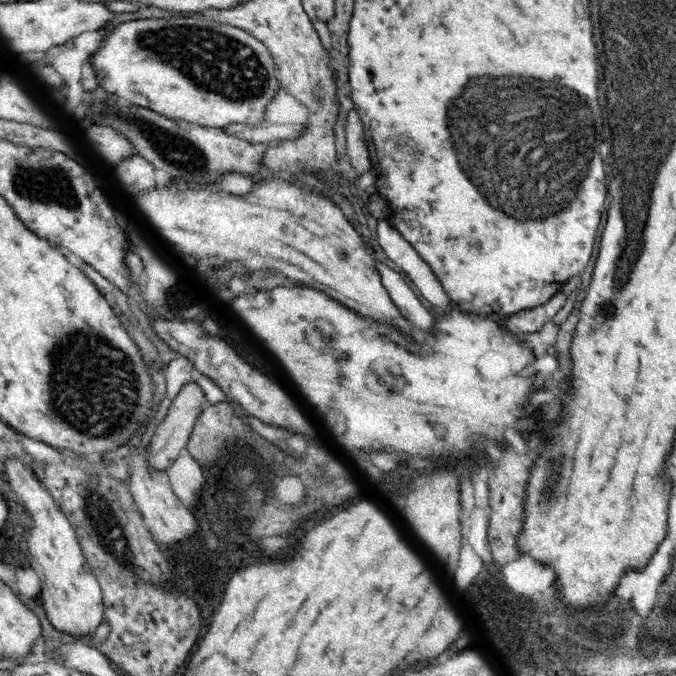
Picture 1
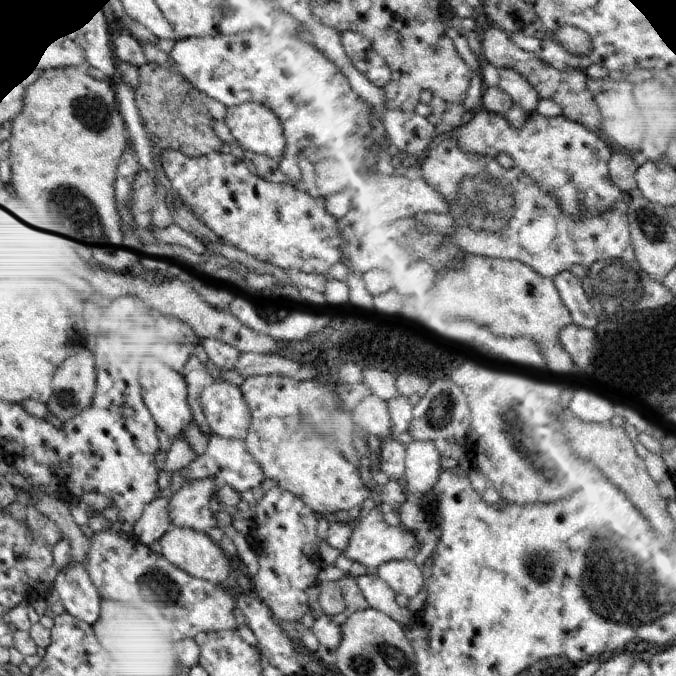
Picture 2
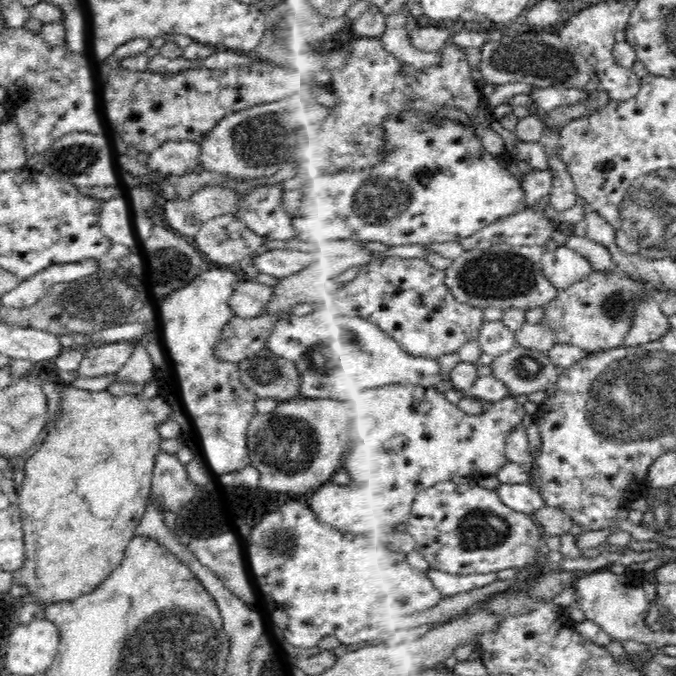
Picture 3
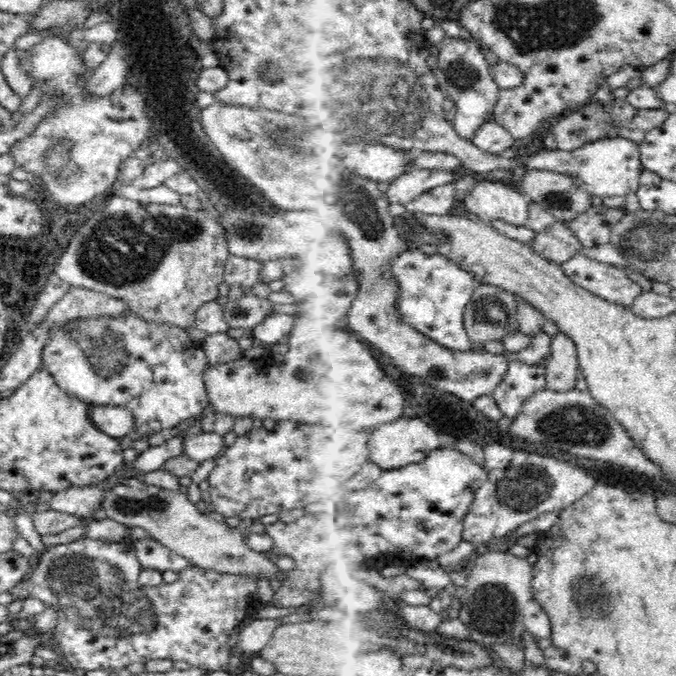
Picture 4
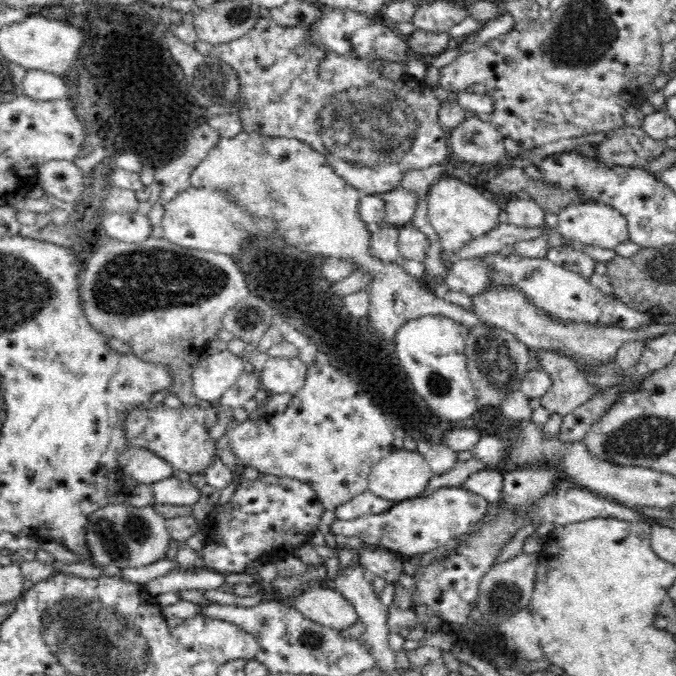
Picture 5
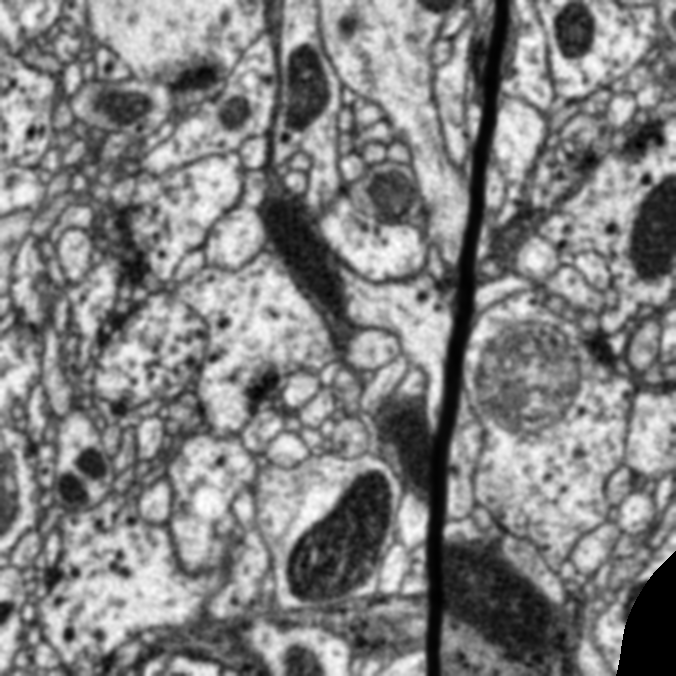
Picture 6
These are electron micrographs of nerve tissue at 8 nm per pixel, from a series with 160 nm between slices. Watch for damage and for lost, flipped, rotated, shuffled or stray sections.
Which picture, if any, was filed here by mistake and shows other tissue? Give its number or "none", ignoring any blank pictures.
1

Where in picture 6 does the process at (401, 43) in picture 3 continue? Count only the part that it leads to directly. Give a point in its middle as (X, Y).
(658, 439)

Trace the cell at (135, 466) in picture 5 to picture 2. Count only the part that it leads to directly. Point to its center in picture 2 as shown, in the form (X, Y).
(405, 579)

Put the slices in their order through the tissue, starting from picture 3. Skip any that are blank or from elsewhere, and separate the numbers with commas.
3, 4, 6, 5, 2

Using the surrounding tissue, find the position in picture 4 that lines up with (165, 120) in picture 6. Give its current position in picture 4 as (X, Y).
(500, 544)

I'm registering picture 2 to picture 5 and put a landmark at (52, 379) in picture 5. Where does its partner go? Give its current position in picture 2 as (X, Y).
(532, 604)

